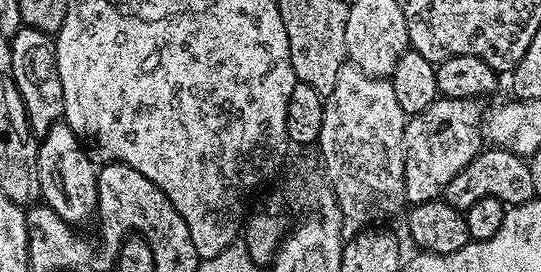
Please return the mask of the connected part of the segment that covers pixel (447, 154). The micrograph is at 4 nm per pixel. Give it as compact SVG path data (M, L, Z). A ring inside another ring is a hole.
M440 97L426 111L411 114L405 127L405 199L409 206L435 201L444 188L480 154L482 148L482 109L475 100Z

